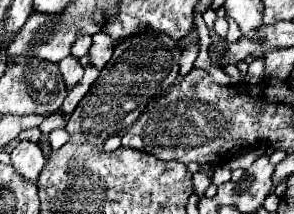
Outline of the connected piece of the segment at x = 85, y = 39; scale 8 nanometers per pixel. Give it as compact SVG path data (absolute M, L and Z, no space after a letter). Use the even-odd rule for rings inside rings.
M83 35L77 39L74 43L71 54L75 55L76 57L80 58L83 55L88 53L88 50L92 44L92 36Z

